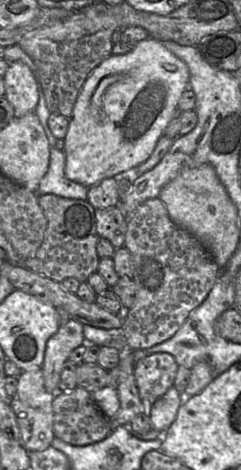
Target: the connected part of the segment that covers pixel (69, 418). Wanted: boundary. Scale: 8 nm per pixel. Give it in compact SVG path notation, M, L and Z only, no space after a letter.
M80 387L56 394L52 407L54 435L66 443L93 444L113 431L112 420L103 414L92 393Z

